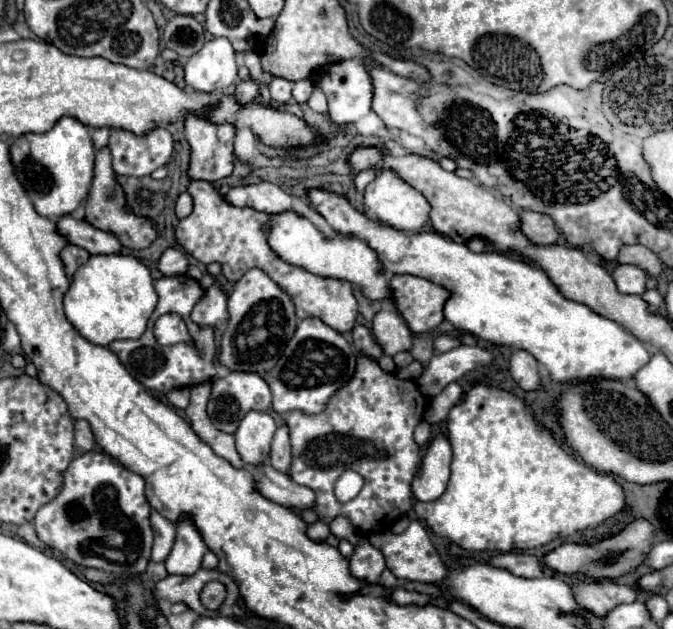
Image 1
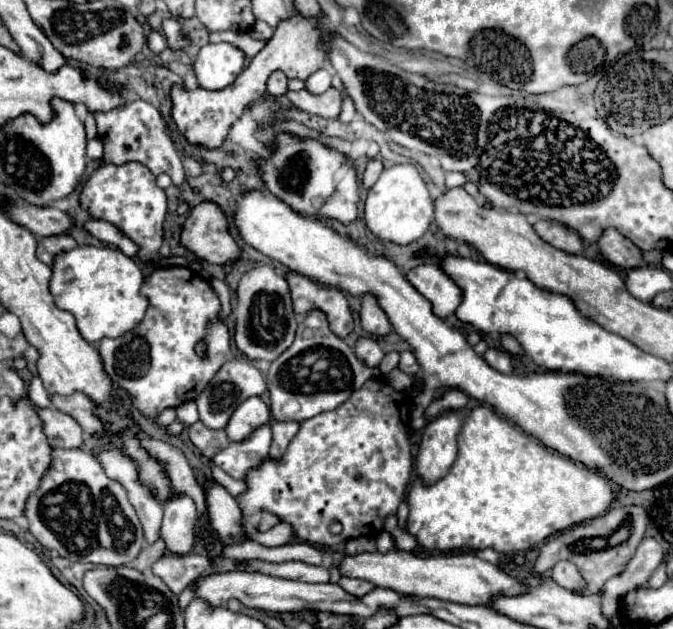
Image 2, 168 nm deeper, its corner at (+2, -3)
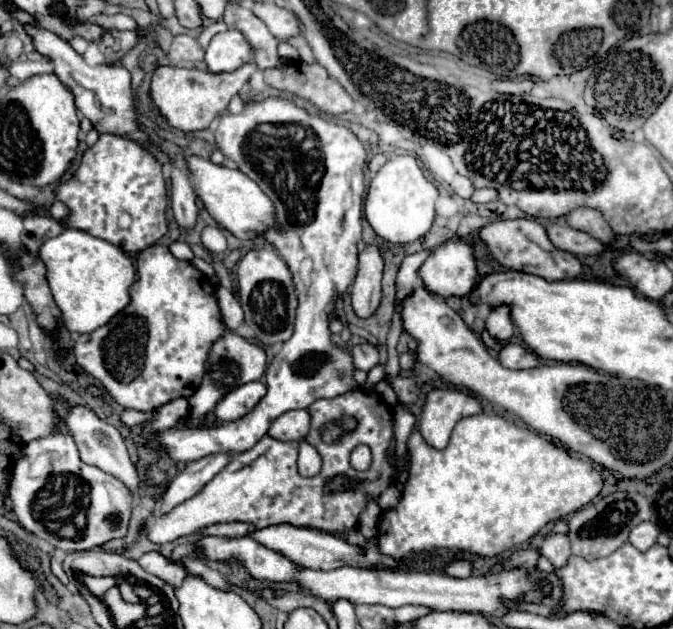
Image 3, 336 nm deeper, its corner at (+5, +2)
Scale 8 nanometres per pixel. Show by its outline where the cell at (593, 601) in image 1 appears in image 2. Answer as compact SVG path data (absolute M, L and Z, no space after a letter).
M555 563L555 567L551 569L551 577L555 579L555 583L559 583L561 587L573 591L573 589L583 589L585 587L585 579L579 575L577 567L573 563Z

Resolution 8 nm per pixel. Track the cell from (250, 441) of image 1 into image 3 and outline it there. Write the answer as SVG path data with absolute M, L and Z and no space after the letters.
M250 382L244 384L236 390L232 390L232 394L226 394L224 400L216 406L214 414L218 420L222 422L232 422L238 420L242 416L246 416L266 394L266 386L260 382Z

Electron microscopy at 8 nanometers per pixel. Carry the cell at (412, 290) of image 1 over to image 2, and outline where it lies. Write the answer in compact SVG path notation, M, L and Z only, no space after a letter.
M419 265L407 271L407 281L433 303L433 311L439 317L449 317L455 313L463 299L463 291L441 269L441 265Z

